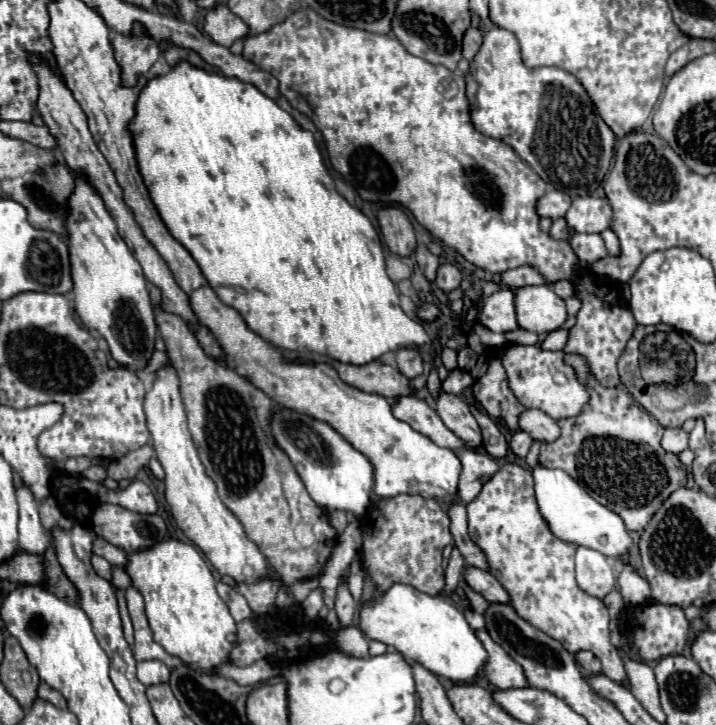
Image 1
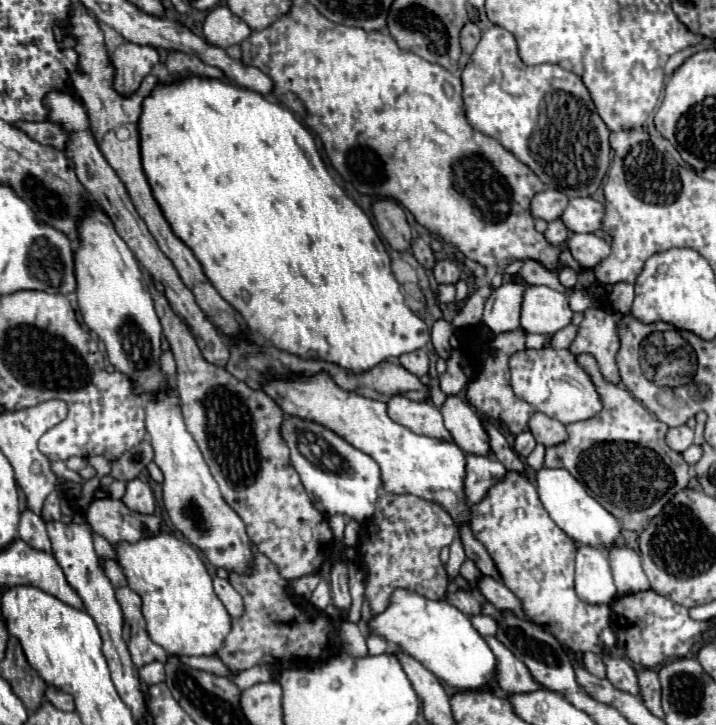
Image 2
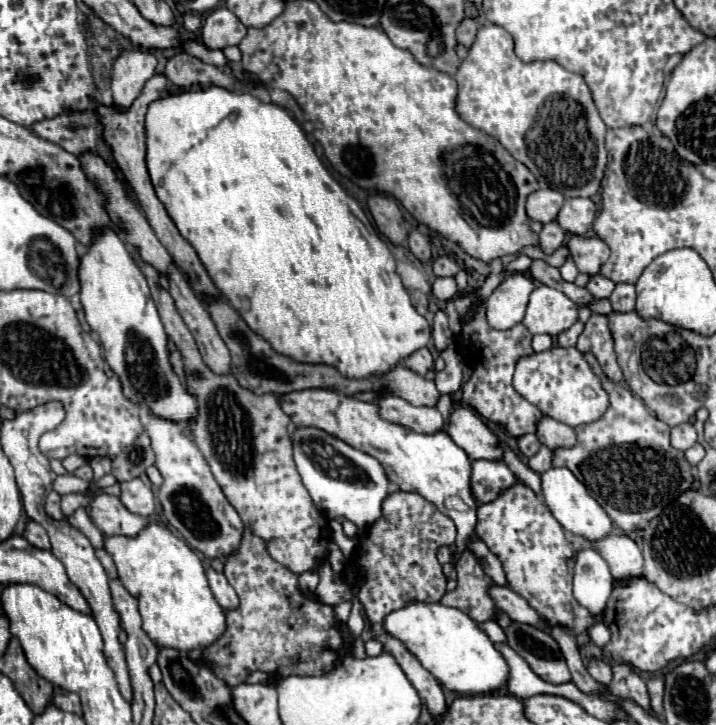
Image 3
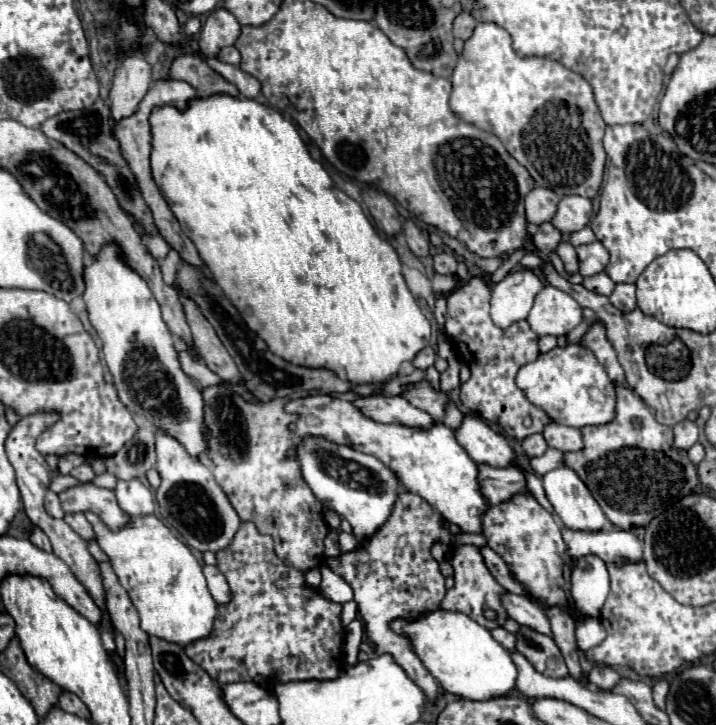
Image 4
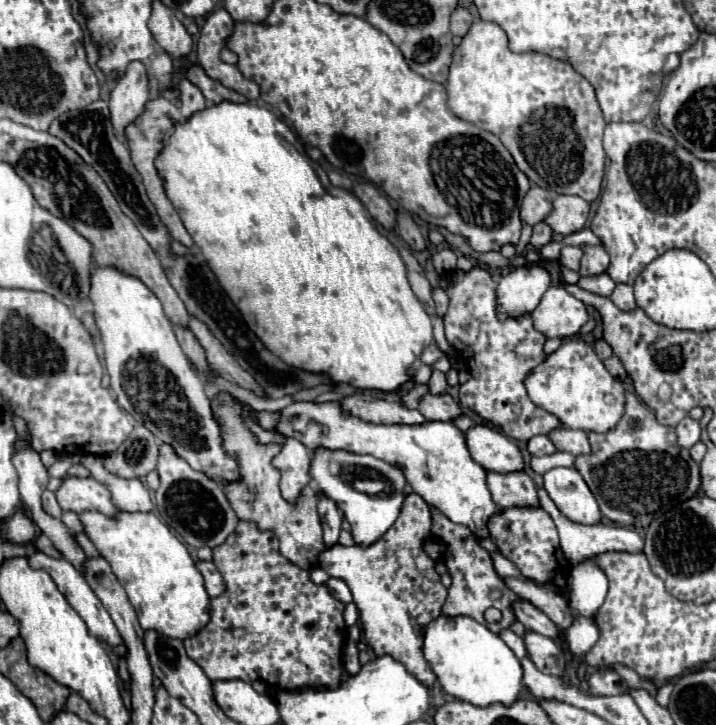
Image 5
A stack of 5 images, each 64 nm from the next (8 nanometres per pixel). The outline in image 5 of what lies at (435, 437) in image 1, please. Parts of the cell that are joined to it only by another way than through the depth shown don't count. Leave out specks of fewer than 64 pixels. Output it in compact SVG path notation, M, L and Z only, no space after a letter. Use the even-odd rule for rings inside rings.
M352 394L342 400L348 414L358 416L374 424L424 424L424 416L418 410L406 408L402 402L388 402L384 398L372 398L366 394Z

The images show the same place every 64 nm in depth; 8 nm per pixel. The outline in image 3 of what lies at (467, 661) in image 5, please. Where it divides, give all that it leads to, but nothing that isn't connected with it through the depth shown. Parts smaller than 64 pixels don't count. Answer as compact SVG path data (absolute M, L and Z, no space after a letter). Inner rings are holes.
M410 600L406 606L390 612L384 618L384 630L400 640L420 664L440 680L440 684L458 694L490 694L506 686L508 664L494 648L492 640L478 628L478 624L458 608L440 602L424 604Z

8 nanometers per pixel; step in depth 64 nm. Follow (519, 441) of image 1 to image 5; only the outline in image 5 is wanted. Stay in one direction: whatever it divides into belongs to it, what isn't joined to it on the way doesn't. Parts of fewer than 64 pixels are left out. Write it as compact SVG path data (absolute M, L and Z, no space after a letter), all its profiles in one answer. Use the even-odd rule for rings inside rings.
M532 436L532 440L528 440L528 452L532 456L544 456L544 454L556 452L556 448L548 440L548 436Z

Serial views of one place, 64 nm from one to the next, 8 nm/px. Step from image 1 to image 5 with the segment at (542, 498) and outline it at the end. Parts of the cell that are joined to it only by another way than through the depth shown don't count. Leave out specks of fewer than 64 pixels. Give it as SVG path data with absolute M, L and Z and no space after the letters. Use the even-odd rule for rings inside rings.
M554 468L544 474L544 488L556 508L572 522L598 524L602 514L596 498L576 468Z

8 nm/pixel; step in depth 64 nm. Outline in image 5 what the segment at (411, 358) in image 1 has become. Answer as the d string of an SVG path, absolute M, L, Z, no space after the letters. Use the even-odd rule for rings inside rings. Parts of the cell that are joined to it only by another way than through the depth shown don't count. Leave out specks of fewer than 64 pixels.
M430 344L424 352L422 352L422 356L420 356L420 362L422 364L428 364L428 366L432 366L438 358L442 358L444 354L438 350L438 346L436 344Z

